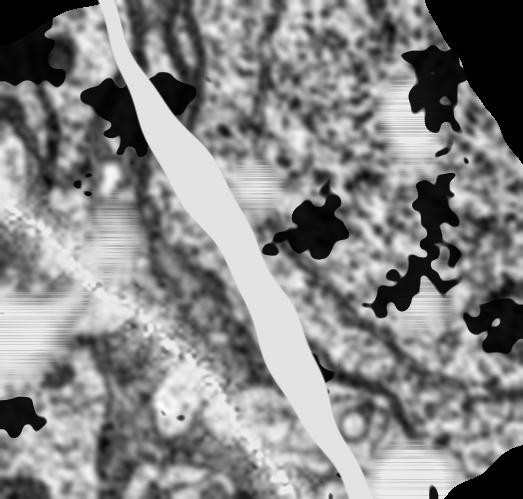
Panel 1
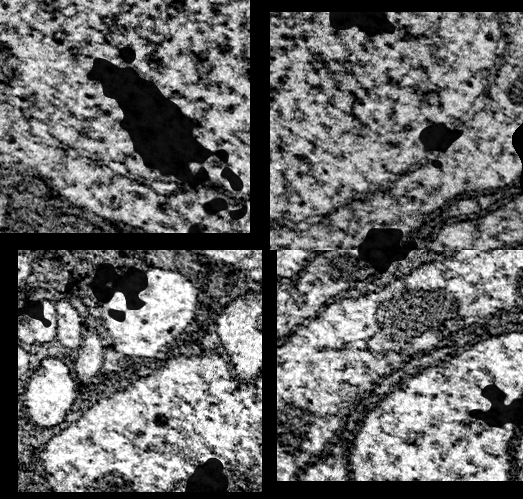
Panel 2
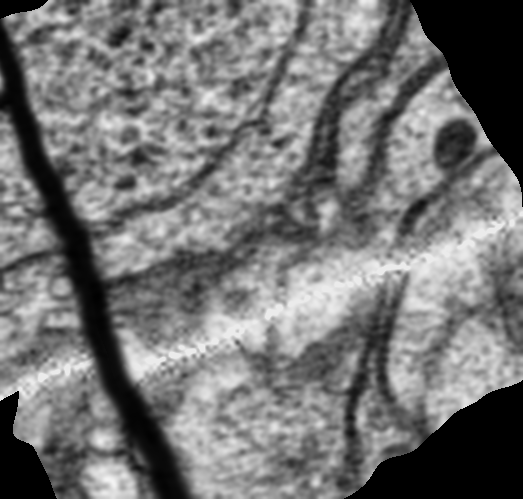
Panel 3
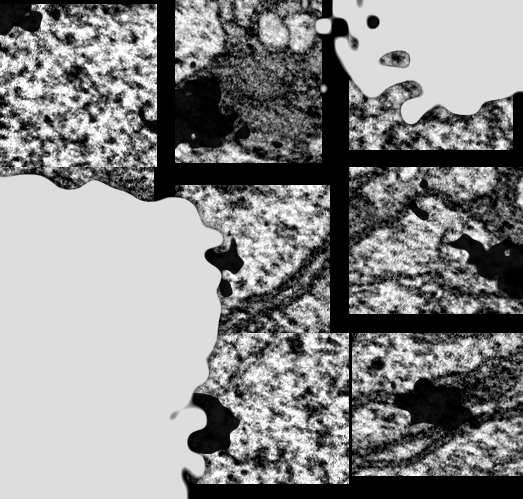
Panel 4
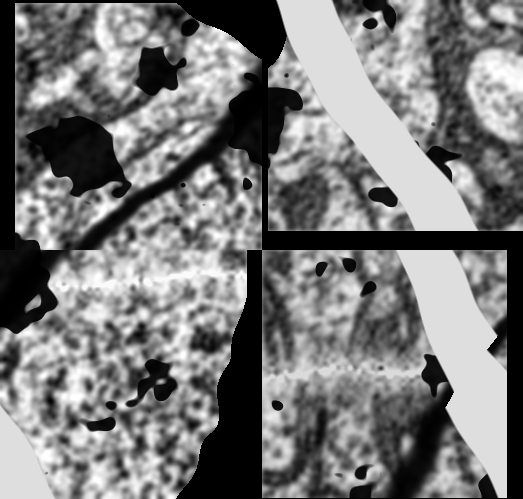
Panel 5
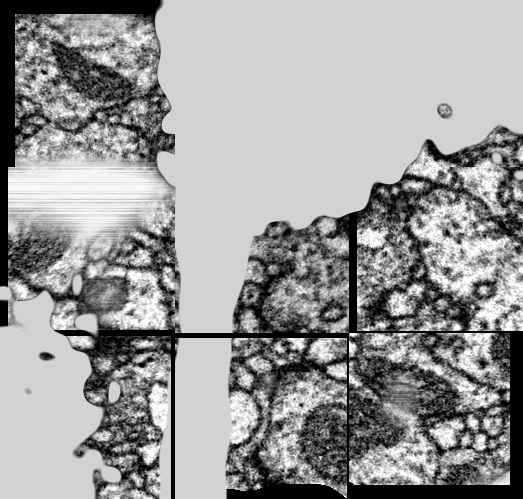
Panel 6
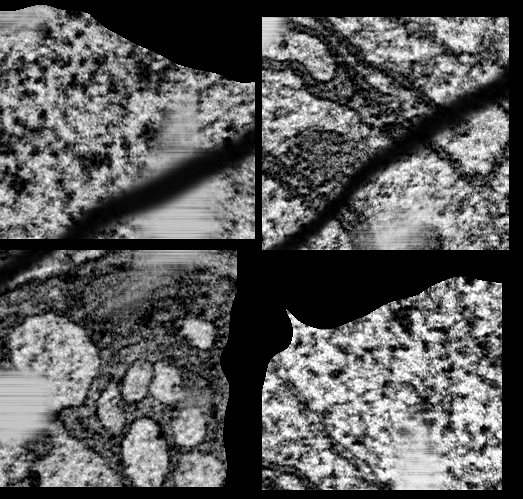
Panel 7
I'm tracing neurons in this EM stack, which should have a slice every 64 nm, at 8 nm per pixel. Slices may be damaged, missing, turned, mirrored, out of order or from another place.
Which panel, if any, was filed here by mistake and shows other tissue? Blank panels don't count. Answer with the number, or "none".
6

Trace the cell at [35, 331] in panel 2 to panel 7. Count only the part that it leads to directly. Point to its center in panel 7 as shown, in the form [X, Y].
[167, 387]

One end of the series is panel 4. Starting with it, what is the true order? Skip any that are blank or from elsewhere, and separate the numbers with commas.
4, 7, 2, 5, 3, 1

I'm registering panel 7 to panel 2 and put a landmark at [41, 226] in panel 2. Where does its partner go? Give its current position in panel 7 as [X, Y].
[136, 291]

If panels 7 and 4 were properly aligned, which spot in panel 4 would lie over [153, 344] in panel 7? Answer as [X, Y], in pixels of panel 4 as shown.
[279, 64]

